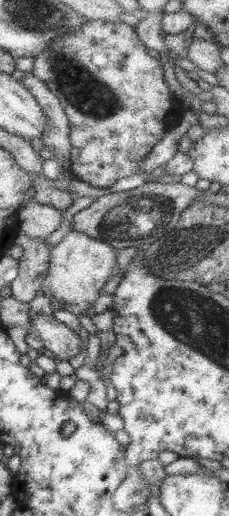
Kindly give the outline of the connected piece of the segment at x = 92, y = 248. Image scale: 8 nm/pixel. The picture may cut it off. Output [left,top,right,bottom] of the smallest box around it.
[40,221,115,315]

